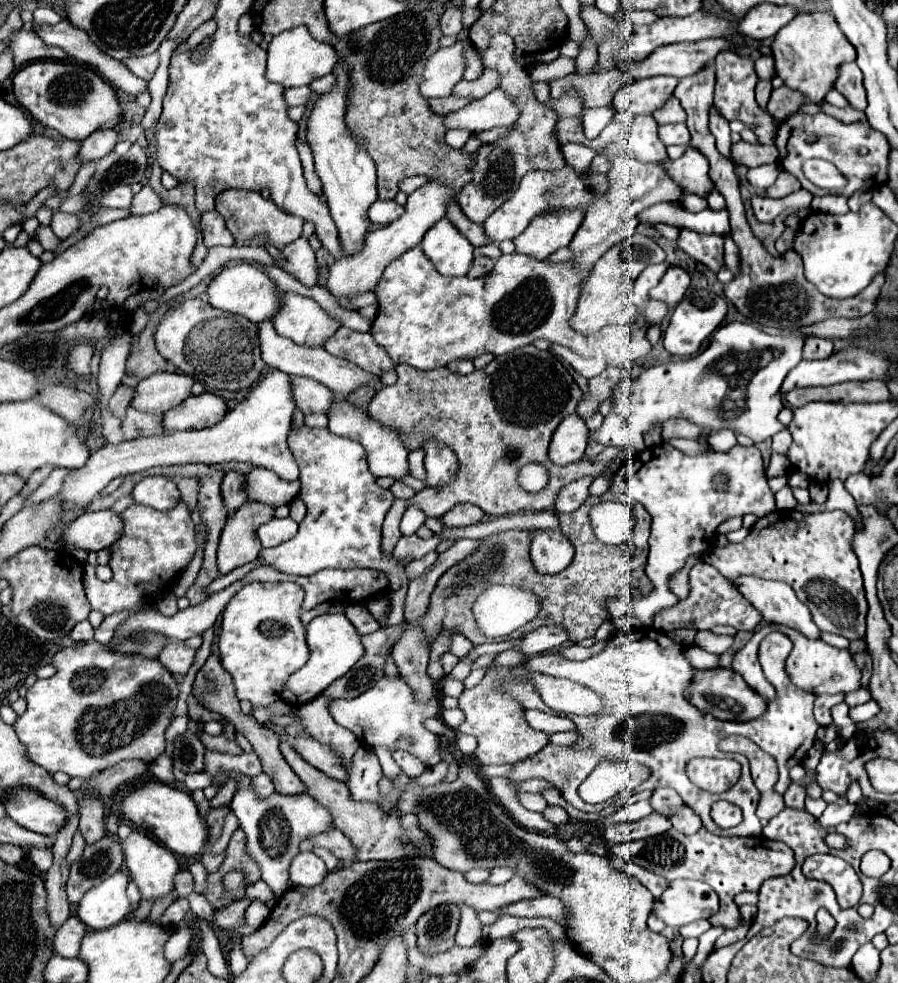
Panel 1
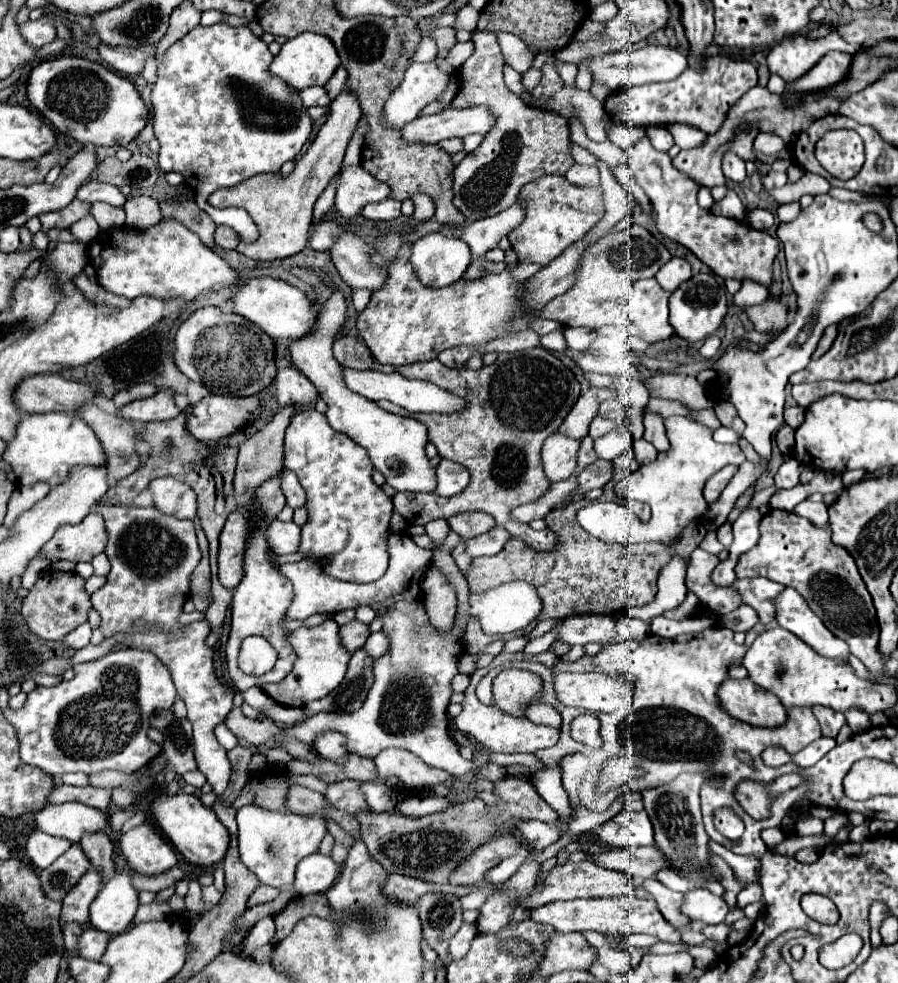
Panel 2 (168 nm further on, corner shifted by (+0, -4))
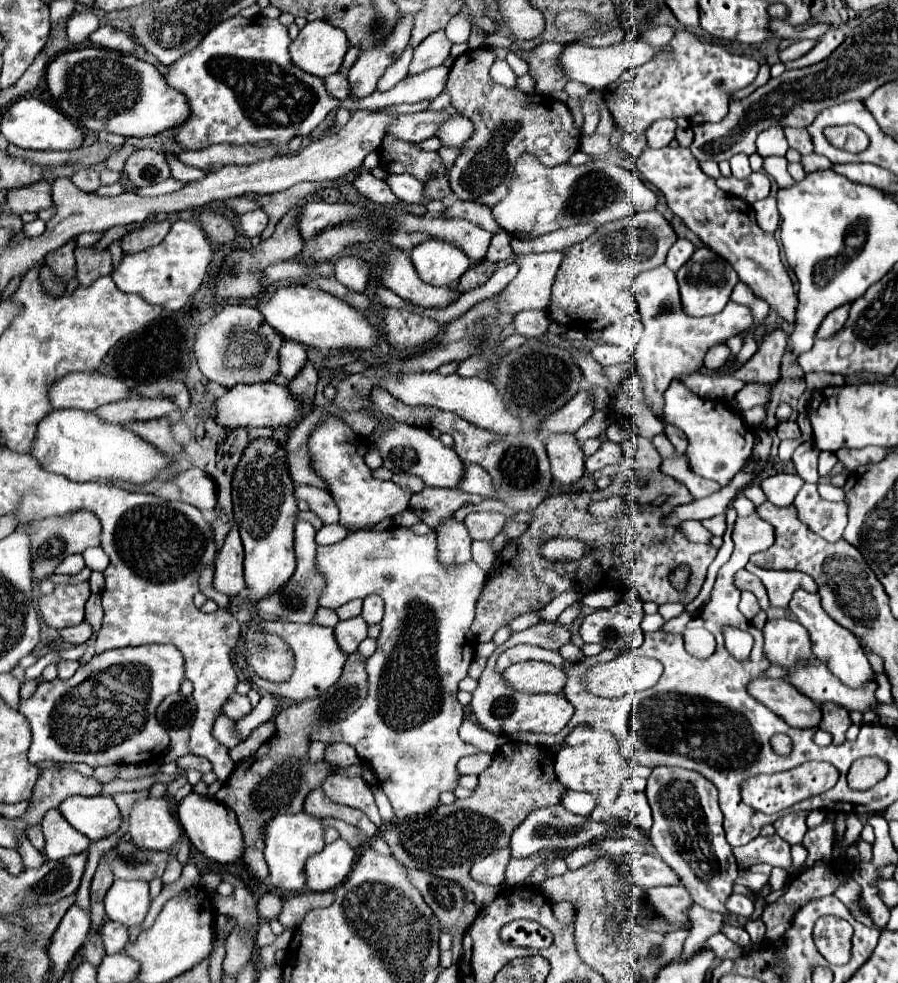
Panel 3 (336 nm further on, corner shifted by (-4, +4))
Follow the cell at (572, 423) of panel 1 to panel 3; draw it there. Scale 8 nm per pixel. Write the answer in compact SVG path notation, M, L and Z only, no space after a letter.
M549 435L547 453L551 461L551 473L557 483L571 485L585 473L585 455L575 435Z

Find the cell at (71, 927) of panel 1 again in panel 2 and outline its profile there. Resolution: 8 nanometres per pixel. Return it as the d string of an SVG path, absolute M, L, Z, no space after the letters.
M85 929L83 935L79 937L79 949L81 949L81 957L91 959L91 961L99 961L107 949L107 943L113 939L111 933L99 931L99 929Z

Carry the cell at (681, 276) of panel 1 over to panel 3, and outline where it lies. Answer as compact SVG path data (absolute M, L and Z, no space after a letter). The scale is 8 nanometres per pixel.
M677 239L677 241L673 243L673 247L669 249L669 255L667 255L665 265L667 265L671 271L679 271L679 267L683 267L683 265L691 259L693 251L695 251L695 247L693 247L687 239Z

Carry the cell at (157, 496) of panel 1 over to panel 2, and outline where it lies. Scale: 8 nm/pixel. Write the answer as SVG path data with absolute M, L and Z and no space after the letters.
M161 477L151 481L149 489L155 497L155 507L161 513L175 515L177 519L193 519L197 515L195 491L187 483L175 477Z

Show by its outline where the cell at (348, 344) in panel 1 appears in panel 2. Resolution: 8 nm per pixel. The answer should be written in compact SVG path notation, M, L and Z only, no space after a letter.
M339 337L333 343L333 353L335 359L343 365L343 367L351 367L351 369L371 369L373 365L373 357L369 353L369 349L357 339L357 337Z

